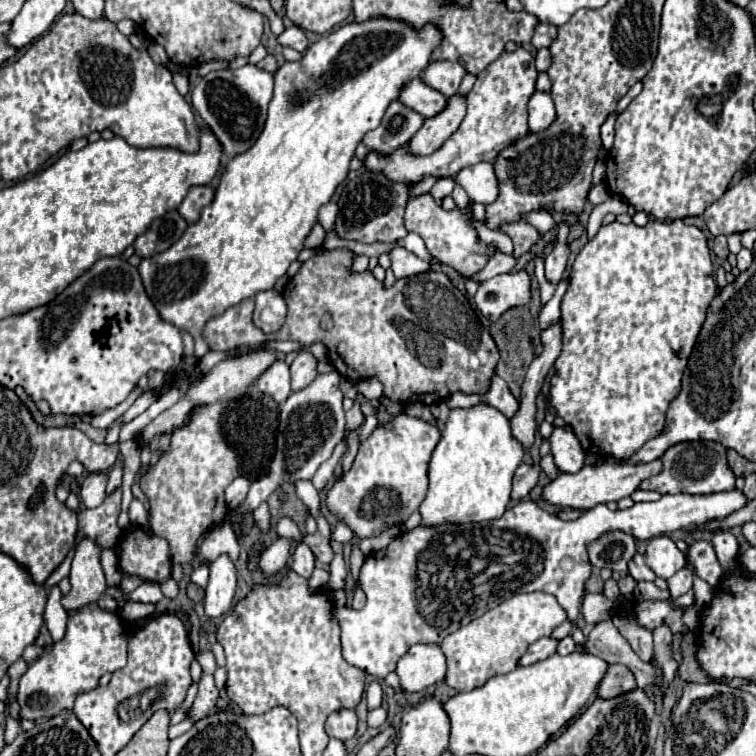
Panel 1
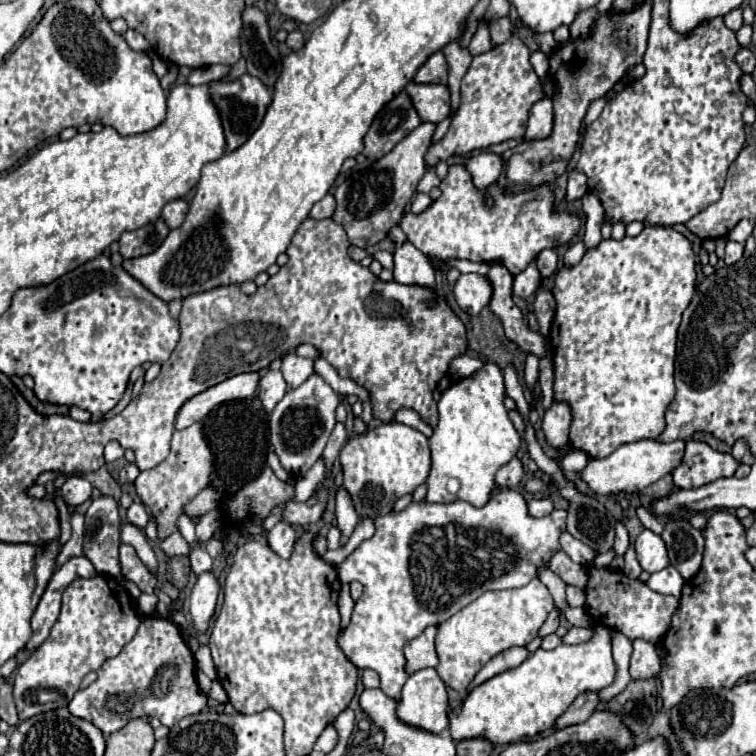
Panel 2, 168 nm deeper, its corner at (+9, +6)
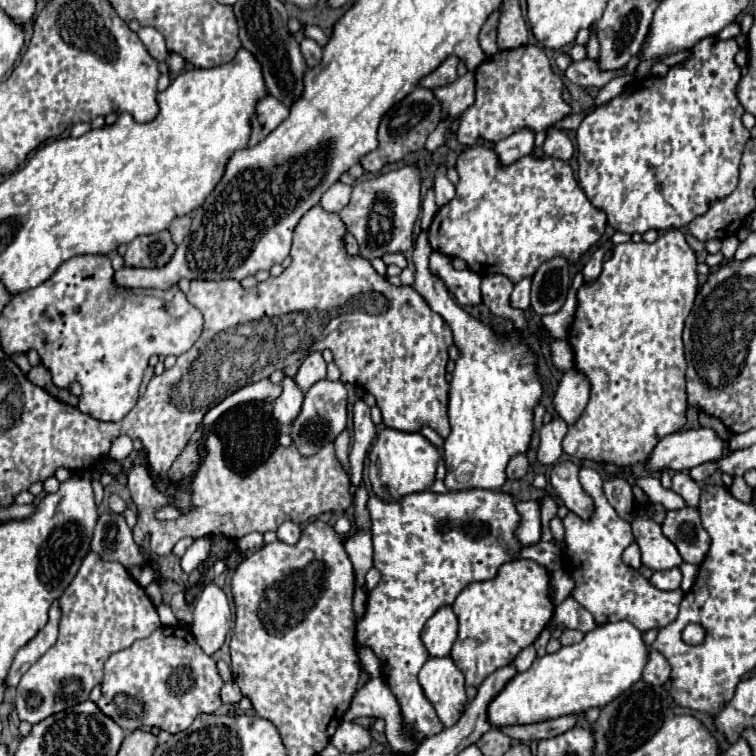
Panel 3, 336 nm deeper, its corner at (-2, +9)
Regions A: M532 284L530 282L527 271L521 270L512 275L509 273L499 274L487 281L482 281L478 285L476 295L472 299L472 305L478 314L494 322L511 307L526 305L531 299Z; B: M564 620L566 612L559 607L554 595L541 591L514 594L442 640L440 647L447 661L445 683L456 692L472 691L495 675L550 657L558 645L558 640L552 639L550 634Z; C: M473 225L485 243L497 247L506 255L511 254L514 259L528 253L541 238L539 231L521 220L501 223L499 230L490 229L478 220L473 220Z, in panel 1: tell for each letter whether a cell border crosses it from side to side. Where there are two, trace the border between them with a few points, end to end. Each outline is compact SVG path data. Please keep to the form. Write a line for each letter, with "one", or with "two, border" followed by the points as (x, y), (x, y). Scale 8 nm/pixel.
A: one
B: two, border (549, 637), (541, 636), (538, 638), (517, 659), (518, 666)
C: two, border (498, 230), (511, 240), (511, 253)

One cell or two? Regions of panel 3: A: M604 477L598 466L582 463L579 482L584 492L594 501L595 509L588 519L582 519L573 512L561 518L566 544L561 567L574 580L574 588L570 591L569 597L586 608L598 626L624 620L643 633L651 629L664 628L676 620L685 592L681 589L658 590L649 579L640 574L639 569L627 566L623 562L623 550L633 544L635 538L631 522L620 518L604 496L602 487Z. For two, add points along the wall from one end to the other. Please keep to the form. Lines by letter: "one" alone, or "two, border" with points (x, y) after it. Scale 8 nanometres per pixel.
A: one

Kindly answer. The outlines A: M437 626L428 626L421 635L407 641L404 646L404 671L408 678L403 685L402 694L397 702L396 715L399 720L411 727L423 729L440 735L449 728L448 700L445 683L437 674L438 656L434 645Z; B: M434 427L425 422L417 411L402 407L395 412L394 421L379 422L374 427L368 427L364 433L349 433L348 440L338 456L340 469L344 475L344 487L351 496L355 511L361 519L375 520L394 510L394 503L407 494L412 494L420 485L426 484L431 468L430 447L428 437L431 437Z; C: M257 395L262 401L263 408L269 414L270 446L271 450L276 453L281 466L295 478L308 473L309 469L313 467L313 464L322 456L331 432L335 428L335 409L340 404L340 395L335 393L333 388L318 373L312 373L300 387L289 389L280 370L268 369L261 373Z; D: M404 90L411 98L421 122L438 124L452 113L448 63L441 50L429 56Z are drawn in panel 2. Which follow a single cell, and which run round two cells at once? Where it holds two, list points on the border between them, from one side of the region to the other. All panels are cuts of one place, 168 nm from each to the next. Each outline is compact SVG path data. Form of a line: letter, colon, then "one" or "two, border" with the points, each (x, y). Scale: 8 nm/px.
A: two, border (435, 668), (420, 668), (408, 676)
B: two, border (394, 420), (415, 428), (427, 437)
C: two, border (288, 388), (272, 409), (271, 414)
D: two, border (412, 79), (418, 83), (440, 83), (447, 86)

